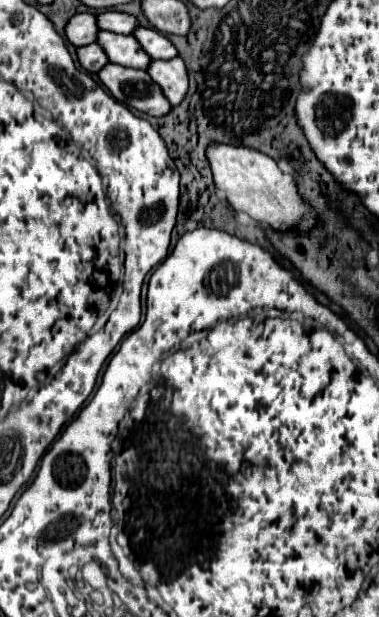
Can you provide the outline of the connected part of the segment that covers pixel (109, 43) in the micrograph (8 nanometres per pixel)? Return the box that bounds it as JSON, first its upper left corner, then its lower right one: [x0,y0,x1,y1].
[96,31,150,69]

